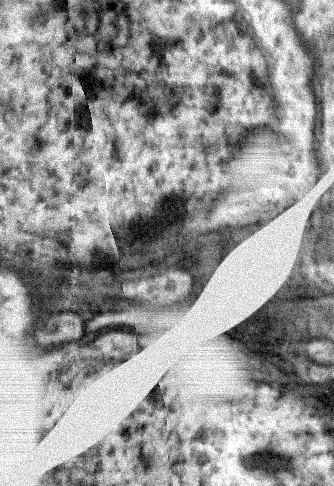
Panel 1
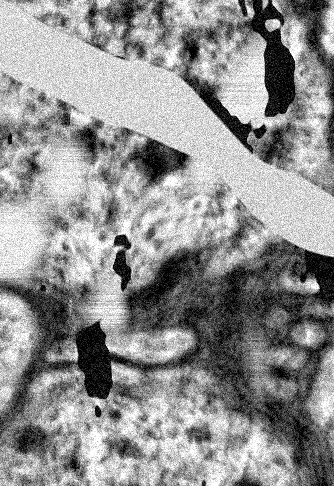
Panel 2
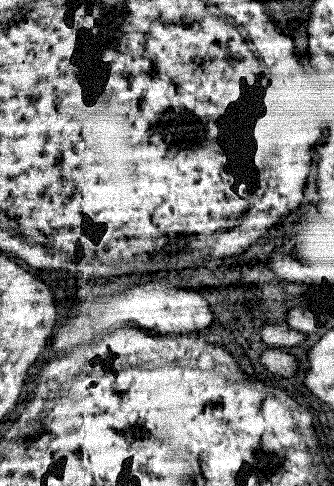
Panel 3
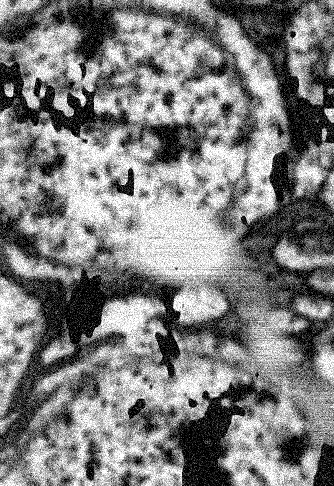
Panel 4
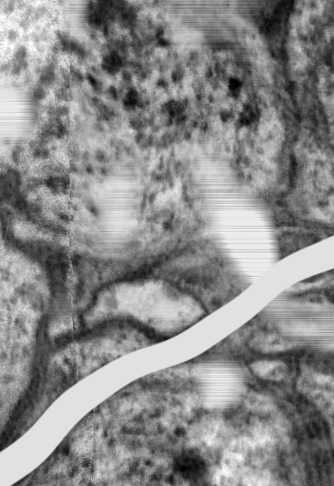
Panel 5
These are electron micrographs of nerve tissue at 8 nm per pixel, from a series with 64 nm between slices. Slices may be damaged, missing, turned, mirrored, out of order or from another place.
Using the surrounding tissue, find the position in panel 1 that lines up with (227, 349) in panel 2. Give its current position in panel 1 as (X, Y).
(254, 334)

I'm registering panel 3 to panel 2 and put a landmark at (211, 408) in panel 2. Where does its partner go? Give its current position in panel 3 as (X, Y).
(225, 379)

